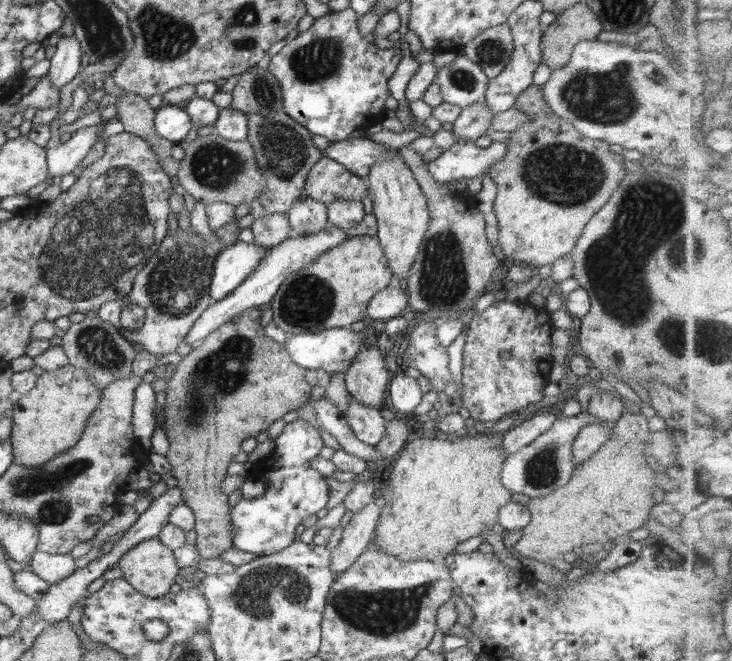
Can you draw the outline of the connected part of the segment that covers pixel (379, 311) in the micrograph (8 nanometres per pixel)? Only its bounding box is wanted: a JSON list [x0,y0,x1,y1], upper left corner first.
[366,285,409,320]

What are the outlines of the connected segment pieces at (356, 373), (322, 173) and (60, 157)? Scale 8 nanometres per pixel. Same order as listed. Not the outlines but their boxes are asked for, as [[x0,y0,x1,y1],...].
[[345,339,390,410],[304,155,368,205],[46,124,106,178]]

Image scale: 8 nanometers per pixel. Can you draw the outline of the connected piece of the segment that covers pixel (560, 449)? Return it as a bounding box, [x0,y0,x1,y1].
[501,412,599,498]

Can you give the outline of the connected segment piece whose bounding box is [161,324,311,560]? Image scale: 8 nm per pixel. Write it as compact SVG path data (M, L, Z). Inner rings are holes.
M260 324L220 325L175 366L166 384L166 402L161 412L161 425L169 440L165 457L172 468L171 476L176 478L174 486L182 490L183 503L194 512L198 534L196 549L202 559L218 558L233 547L231 509L228 495L221 491L221 484L234 456L241 451L240 444L246 438L267 432L276 420L304 406L311 391L305 376L306 369L290 358L283 345L266 335Z

